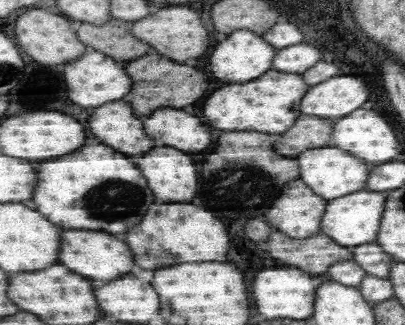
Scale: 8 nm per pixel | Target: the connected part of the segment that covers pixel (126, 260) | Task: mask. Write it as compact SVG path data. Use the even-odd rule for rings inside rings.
M65 230L65 254L61 254L61 264L69 266L69 270L77 270L77 274L93 278L97 286L101 286L101 282L113 282L119 276L129 274L135 266L129 246L119 236L93 230Z

